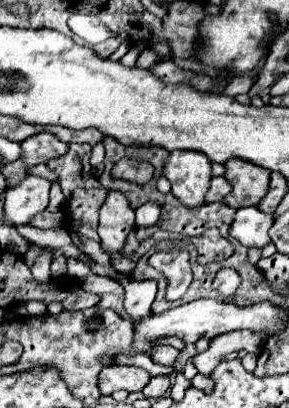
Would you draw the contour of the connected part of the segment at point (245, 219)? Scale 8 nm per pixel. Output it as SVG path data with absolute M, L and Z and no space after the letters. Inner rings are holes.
M257 207L239 209L231 223L231 237L239 241L245 247L257 247L263 249L271 243L269 229L271 229L273 215L265 215Z

